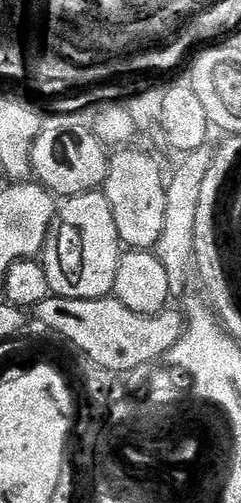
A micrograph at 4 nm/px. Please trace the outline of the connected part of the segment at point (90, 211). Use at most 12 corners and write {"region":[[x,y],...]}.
{"region":[[110,200],[59,203],[44,243],[57,298],[112,294],[122,243]]}

